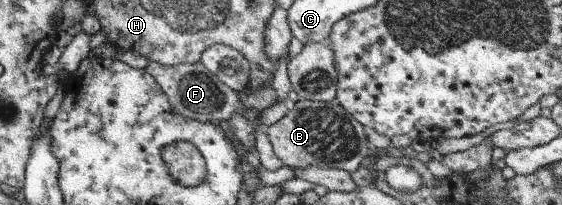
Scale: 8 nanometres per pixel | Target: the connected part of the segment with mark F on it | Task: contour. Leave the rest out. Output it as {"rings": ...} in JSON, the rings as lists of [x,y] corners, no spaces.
{"rings":[[[147,61],[144,70],[155,79],[157,85],[167,95],[168,103],[175,113],[187,119],[201,122],[229,121],[235,111],[239,111],[237,92],[229,89],[216,75],[209,73],[199,61],[194,64],[174,66]]]}

